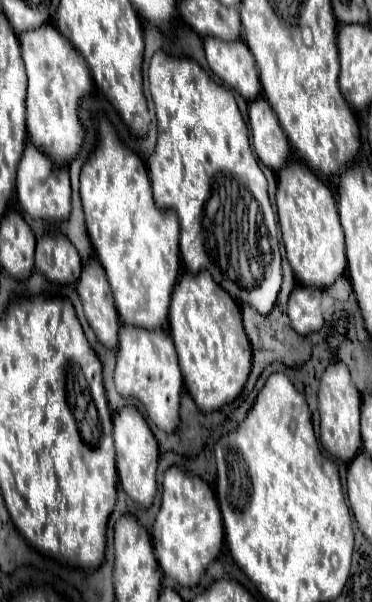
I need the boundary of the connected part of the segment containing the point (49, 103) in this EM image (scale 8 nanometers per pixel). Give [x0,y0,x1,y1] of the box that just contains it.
[20,23,92,163]

